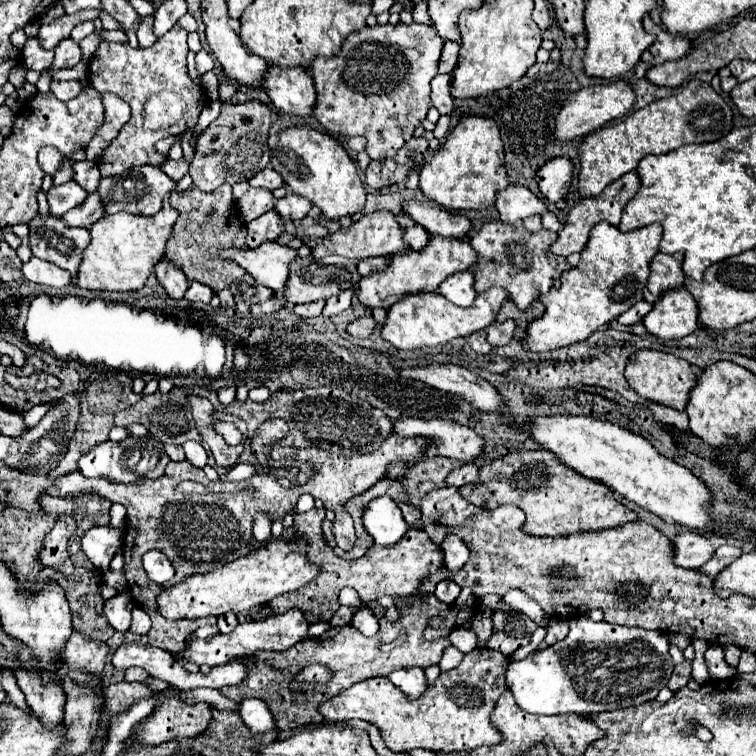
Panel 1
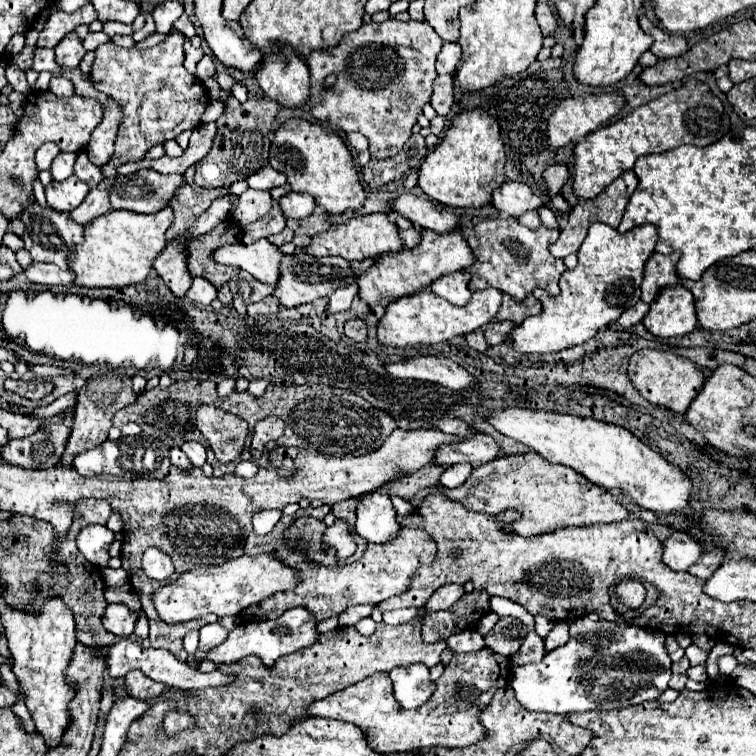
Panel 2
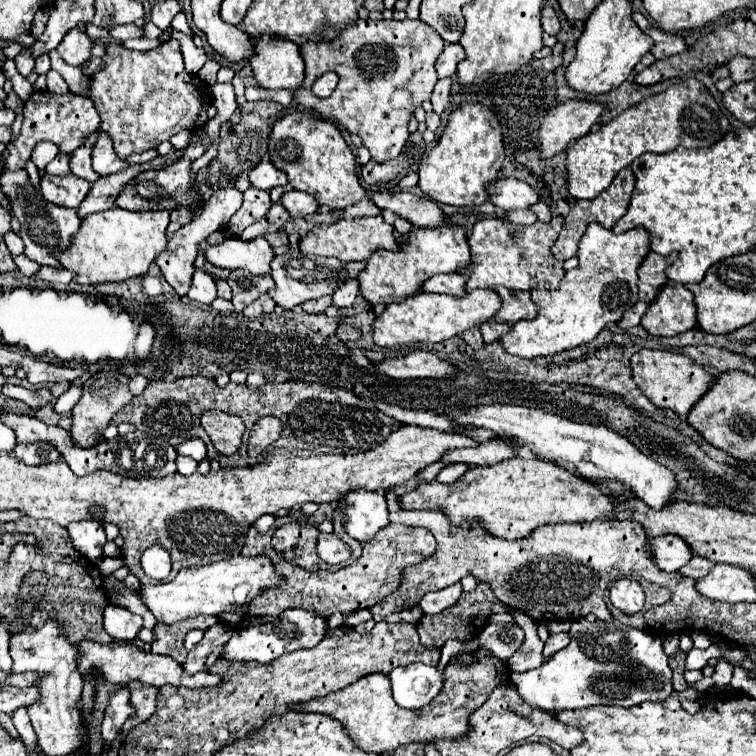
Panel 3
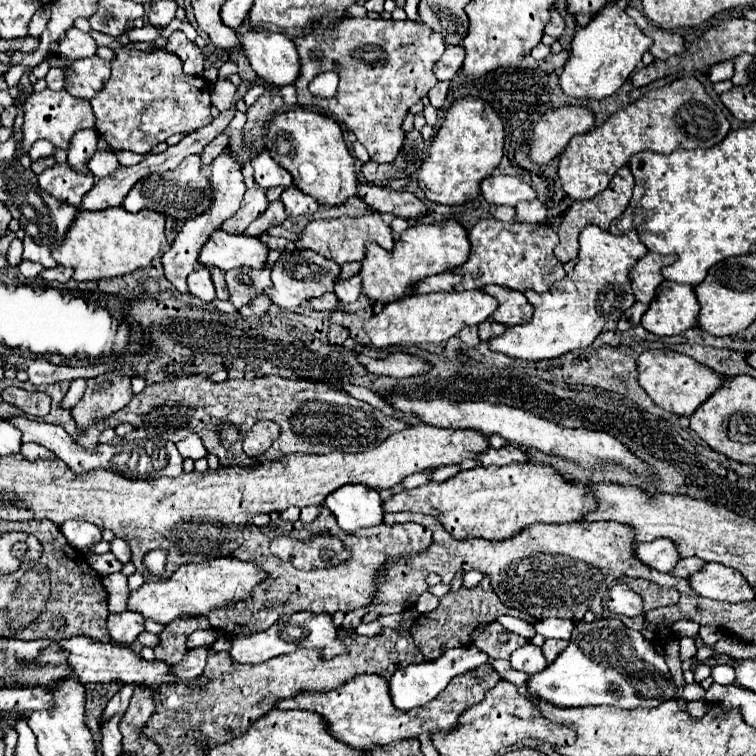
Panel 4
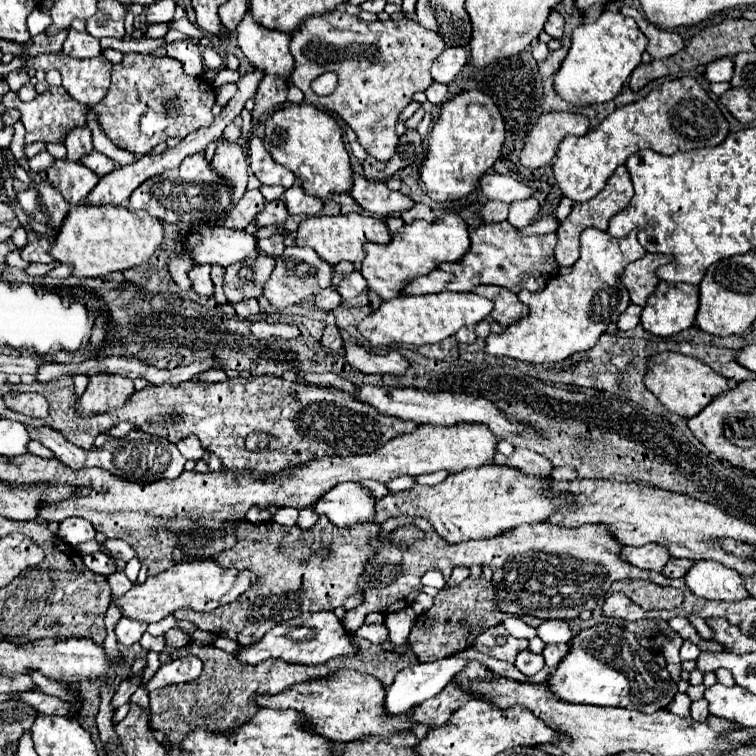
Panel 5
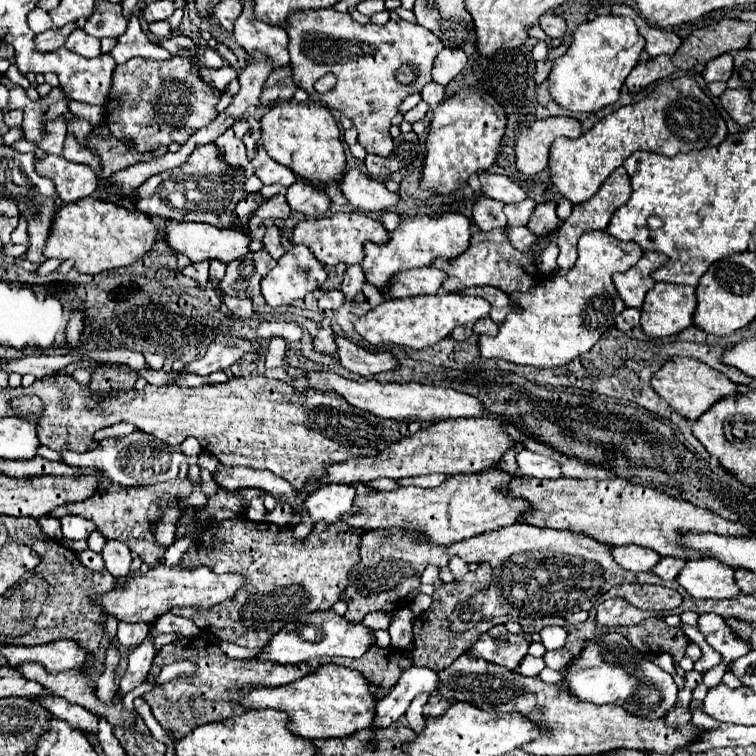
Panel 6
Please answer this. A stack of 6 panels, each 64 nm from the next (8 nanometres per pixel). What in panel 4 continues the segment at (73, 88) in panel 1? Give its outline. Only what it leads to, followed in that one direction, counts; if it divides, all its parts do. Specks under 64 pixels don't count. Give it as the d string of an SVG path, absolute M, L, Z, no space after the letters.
M50 68L46 74L46 82L50 90L62 90L64 88L64 72L60 68Z

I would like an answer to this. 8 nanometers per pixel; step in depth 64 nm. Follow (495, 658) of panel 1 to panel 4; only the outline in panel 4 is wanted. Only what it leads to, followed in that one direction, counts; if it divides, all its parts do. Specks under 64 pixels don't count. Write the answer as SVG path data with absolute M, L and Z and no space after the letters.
M484 664L480 668L474 668L472 672L460 674L452 678L448 688L424 704L424 708L416 708L412 712L404 712L392 706L388 682L382 676L376 674L364 674L354 676L352 680L344 682L340 688L332 692L302 692L300 696L284 698L276 702L276 708L280 710L312 710L324 718L328 724L328 732L332 736L338 736L340 742L352 746L352 748L374 748L390 744L392 740L404 740L404 738L418 738L418 734L436 734L436 732L450 732L458 720L458 716L464 712L464 708L478 704L486 690L494 688L500 676L492 670L492 666Z

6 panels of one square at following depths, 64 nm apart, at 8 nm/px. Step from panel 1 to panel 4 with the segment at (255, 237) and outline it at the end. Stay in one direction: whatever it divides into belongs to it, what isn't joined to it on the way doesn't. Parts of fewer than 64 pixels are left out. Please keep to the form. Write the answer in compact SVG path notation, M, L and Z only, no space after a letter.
M280 200L276 202L270 202L270 206L246 228L244 234L248 236L260 236L264 234L270 226L276 226L276 224L282 224L286 220L286 212L284 212L284 204Z

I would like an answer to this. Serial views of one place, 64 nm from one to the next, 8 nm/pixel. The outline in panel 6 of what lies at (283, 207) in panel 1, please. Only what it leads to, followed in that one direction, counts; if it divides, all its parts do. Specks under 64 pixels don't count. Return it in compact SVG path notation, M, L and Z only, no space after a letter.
M298 178L286 192L288 204L294 212L302 212L308 216L322 216L330 208L330 198L326 190L312 186L310 182L304 182Z

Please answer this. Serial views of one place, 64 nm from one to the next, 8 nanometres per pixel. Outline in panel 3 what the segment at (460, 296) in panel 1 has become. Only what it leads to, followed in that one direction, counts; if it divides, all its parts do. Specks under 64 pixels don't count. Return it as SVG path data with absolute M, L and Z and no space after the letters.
M454 272L454 274L436 274L430 280L422 284L422 292L438 292L438 294L450 294L450 296L464 296L464 282L468 280L466 274Z

